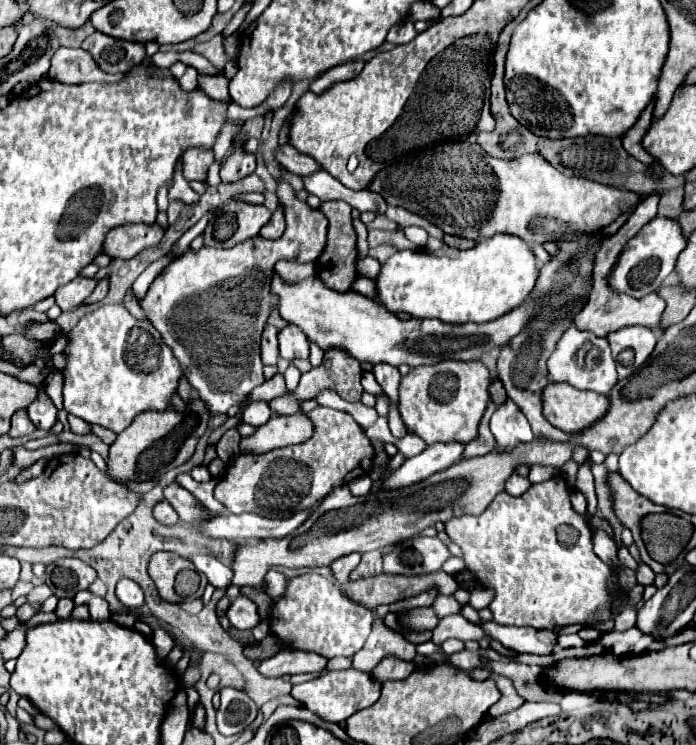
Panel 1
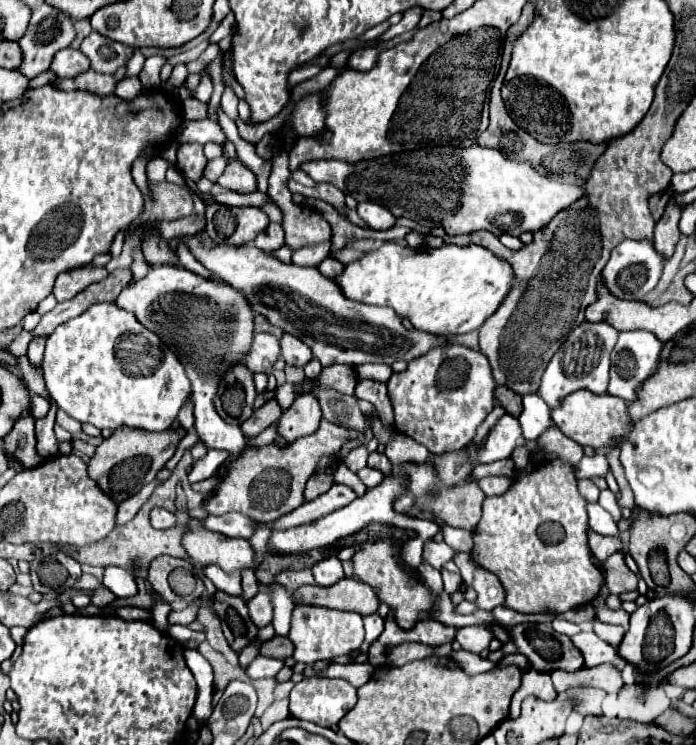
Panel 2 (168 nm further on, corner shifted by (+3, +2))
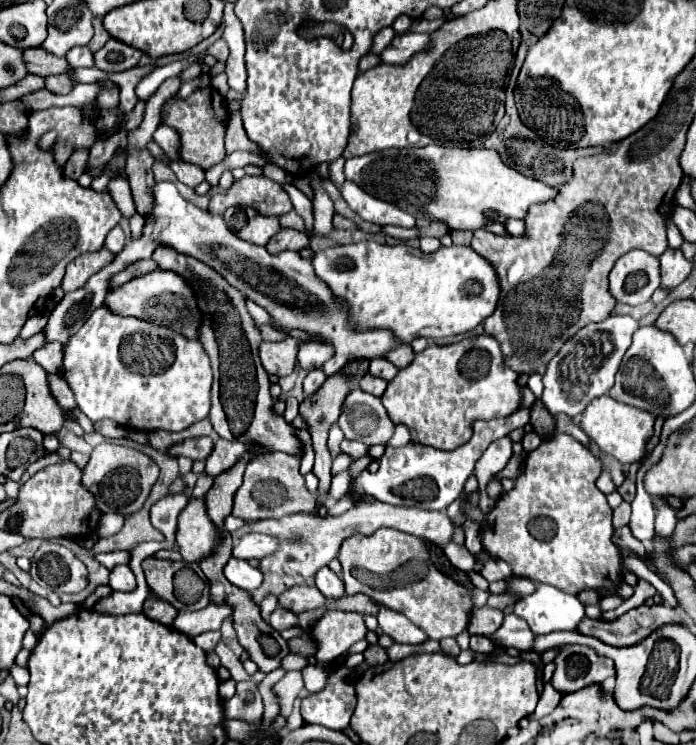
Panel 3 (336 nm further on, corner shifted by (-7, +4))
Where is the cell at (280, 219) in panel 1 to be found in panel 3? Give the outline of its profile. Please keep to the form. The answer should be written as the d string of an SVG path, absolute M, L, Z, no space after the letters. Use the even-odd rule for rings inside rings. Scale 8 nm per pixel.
M282 229L278 231L266 245L266 251L268 253L280 253L280 251L300 251L304 247L308 247L310 239L306 233L300 233L296 229Z

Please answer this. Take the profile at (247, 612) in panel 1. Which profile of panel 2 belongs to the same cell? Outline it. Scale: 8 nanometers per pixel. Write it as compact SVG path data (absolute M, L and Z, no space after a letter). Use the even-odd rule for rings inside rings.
M262 589L252 601L248 601L248 611L250 611L250 619L254 621L256 627L266 627L272 623L272 599L270 593L266 589Z

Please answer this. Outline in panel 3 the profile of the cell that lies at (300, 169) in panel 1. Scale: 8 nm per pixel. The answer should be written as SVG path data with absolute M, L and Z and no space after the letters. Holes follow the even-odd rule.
M428 145L422 149L384 149L378 153L368 153L362 157L352 157L346 161L344 167L346 179L356 183L360 189L378 197L382 201L394 203L402 211L408 211L412 217L424 217L430 221L442 221L450 229L480 229L486 227L490 221L506 223L510 219L526 219L528 211L536 203L546 203L556 199L558 189L550 187L534 177L526 177L514 167L508 167L498 151L486 147L474 149L446 149L440 145Z

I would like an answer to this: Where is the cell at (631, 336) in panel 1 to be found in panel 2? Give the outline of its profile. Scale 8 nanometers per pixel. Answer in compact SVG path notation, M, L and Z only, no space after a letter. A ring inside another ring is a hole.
M622 331L618 335L618 343L612 351L608 393L624 399L628 403L634 403L634 399L638 399L638 389L642 387L646 377L654 375L660 353L662 353L662 341L658 341L650 331Z

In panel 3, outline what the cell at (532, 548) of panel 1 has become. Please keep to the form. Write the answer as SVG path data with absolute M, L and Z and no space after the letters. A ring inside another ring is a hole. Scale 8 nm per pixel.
M558 433L544 439L538 449L528 453L514 489L502 493L494 509L486 515L480 531L484 549L490 553L490 557L506 561L514 575L534 583L552 585L568 595L578 595L586 589L618 589L622 581L622 555L612 543L612 509L606 495L596 487L600 473L602 463L570 435Z

